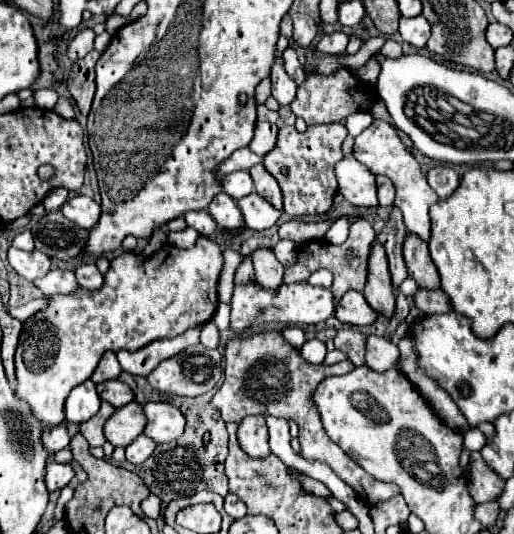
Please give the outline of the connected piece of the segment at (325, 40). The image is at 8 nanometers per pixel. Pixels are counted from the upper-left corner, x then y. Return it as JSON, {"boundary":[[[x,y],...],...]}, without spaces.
{"boundary":[[[338,31],[338,33],[332,33],[332,35],[324,35],[316,49],[318,49],[318,51],[324,51],[324,53],[330,53],[330,55],[344,53],[346,41],[348,41],[348,37],[342,35],[342,31]]]}

